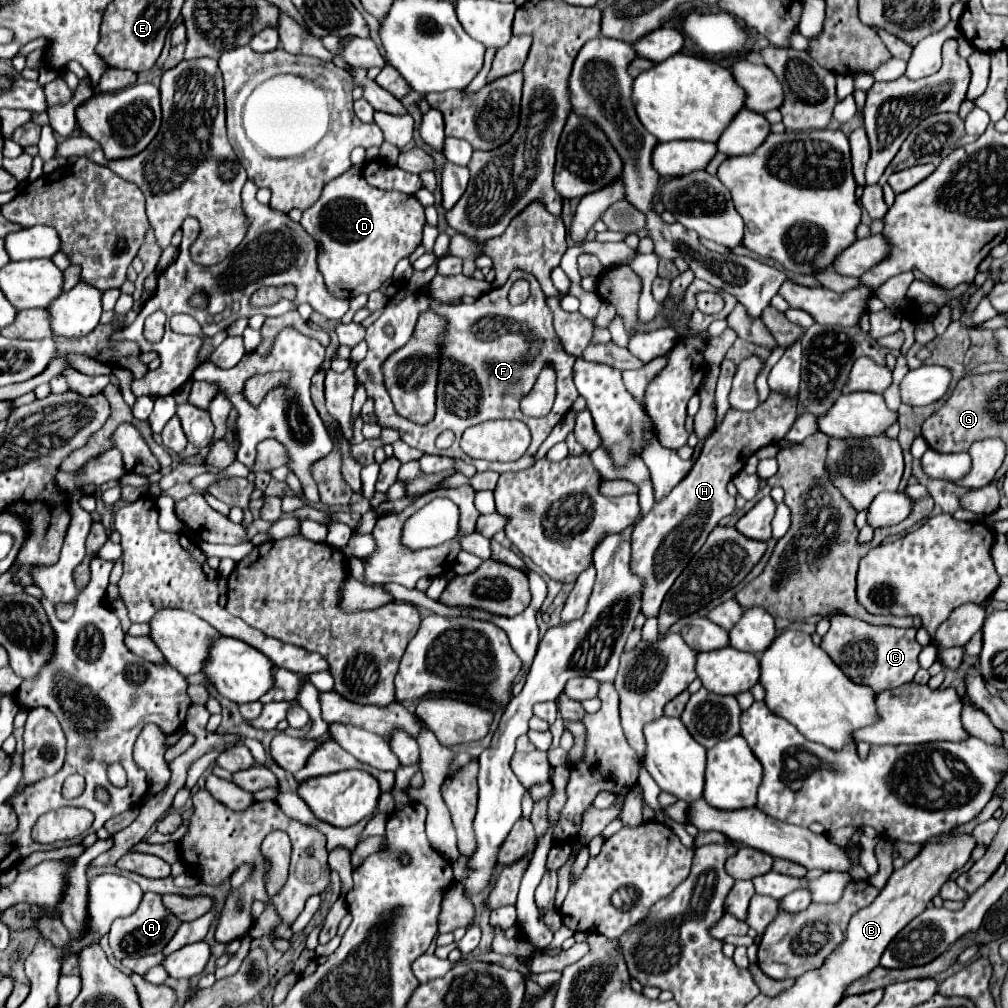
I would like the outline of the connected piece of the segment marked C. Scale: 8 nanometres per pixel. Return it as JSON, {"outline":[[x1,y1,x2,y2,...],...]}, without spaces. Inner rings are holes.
{"outline":[[840,612,830,616,830,630,822,638,820,648,838,664,838,668,856,684,866,684,874,692,888,688,898,688,910,682,916,674,918,654,922,646,916,642,914,628,894,628,894,626,874,626,854,616,844,616]]}

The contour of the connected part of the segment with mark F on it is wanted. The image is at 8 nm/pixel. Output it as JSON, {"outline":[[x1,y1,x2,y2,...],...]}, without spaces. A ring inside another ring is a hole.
{"outline":[[524,270,512,272,508,282,502,288,494,288,494,290,482,294,474,304,442,306,442,304,432,302,428,294,408,294,406,300,402,300,398,306,390,306,378,318,378,322,374,322,366,330,366,342,368,342,368,354,362,362,358,362,356,376,366,386,368,396,374,398,374,402,376,402,378,424,382,428,390,426,390,428,400,430,402,440,412,448,420,448,426,454,444,454,444,456,452,456,452,458,462,458,464,462,474,464,478,468,478,472,484,472,484,470,506,472,506,470,530,468,534,464,534,454,540,448,540,444,548,438,552,428,566,416,572,402,578,398,578,390,572,380,572,364,576,362,576,356,572,356,564,350,558,334,554,332,552,310,546,304,546,296,544,296,538,280],[521,278,530,280,530,298,520,306,512,306,508,302,508,290,516,280],[430,306,438,314,448,318,448,336,444,340,444,352,442,352,444,356,440,358,436,416,432,418,430,424,412,424,412,420,404,420,400,414,396,414,392,402,386,398,380,364,388,358,388,354,392,354,394,350,398,350,400,346,404,346,408,342,408,338,414,332,416,318,420,316,420,312,428,310],[386,326,394,328,392,336,386,334],[546,362,552,362,556,366,558,402,554,402,554,408,548,416,528,418,520,412,520,400,522,400,522,396,526,396,532,390,532,386,538,378,538,372,542,370,542,364,546,364],[490,418,522,420,532,432,532,444,528,448,528,456,522,456,518,462,510,462,508,466,500,464,500,462,496,462,496,466,486,466,486,462,472,460,470,456,466,456,458,446,462,432,470,426,486,422],[444,430,452,430,456,434,456,444,448,450,438,450,434,446,434,442,436,442,438,434]]}

